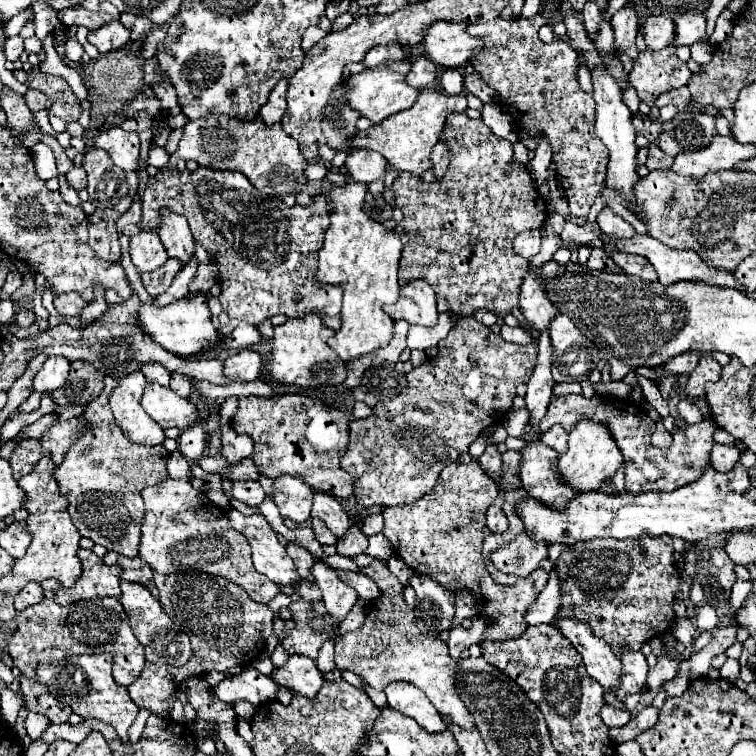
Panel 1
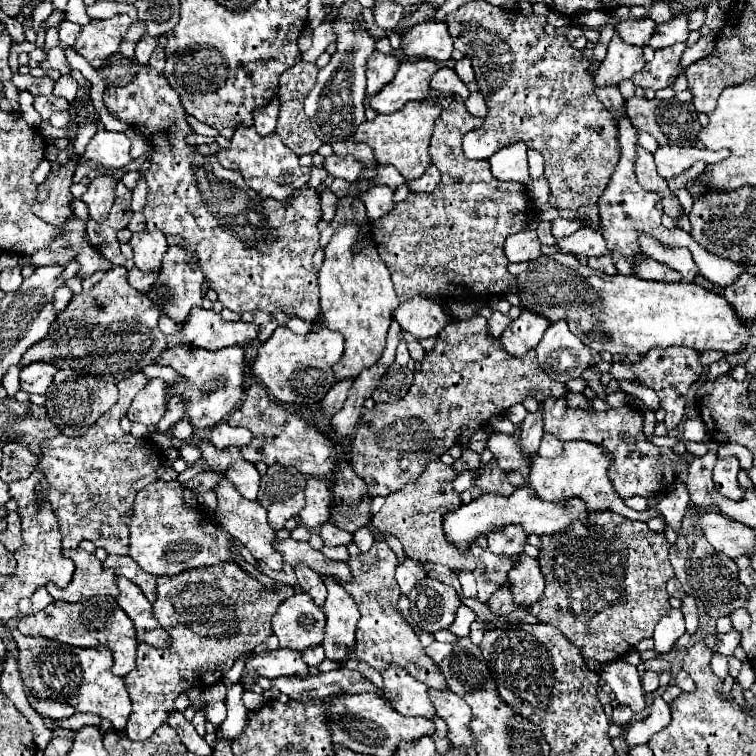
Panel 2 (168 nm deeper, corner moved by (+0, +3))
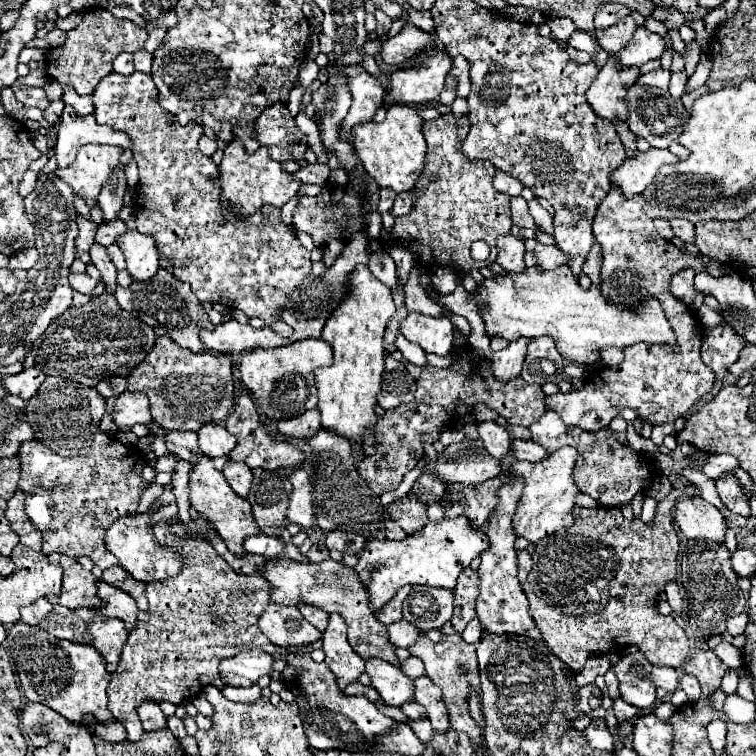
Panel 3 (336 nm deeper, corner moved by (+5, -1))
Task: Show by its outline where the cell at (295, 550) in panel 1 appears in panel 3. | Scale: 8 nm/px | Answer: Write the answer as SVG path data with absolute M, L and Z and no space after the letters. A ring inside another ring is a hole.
M299 603L299 611L301 611L301 615L303 615L309 623L313 623L319 631L325 629L327 619L329 619L329 613L323 613L319 607L307 605L307 603Z

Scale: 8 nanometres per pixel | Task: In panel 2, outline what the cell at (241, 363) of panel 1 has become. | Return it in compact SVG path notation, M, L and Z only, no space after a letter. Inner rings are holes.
M174 345L168 347L162 357L156 361L158 365L172 367L180 379L186 379L184 383L172 385L174 395L182 397L186 405L186 417L196 429L214 427L220 423L226 415L230 415L236 405L242 399L244 391L244 351L242 347L224 347L218 351L206 351L206 349L194 349L192 345Z

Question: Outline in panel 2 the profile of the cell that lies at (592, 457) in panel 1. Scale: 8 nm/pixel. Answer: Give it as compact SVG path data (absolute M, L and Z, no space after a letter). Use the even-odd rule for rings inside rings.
M566 441L564 453L560 457L556 457L556 459L542 459L540 455L534 457L530 477L528 477L530 489L532 489L534 497L538 497L542 501L566 503L572 497L578 497L586 505L586 511L610 509L610 511L624 515L626 519L633 521L648 522L657 516L656 508L638 512L624 505L624 501L614 493L614 487L608 479L608 465L610 463L612 463L612 459L608 457L608 453L600 445L594 445L588 441Z

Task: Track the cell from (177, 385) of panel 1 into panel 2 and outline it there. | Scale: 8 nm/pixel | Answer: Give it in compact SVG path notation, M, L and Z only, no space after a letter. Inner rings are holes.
M172 395L170 401L168 401L168 409L166 409L162 421L158 421L158 425L154 427L154 433L166 433L182 417L184 417L184 403L182 403L180 397Z

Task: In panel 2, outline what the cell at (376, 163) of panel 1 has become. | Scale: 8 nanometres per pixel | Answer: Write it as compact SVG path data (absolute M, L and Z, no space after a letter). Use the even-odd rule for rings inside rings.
M330 155L324 159L322 167L328 171L328 175L332 177L340 177L346 181L356 181L356 177L362 173L362 163L354 161L354 157L338 157L338 155Z

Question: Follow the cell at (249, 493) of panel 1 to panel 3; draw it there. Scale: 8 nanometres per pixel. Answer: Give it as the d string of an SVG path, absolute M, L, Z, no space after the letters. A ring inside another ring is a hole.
M227 461L223 467L223 475L227 477L231 489L239 495L239 497L247 497L251 483L253 483L253 473L245 463L237 463L237 461Z

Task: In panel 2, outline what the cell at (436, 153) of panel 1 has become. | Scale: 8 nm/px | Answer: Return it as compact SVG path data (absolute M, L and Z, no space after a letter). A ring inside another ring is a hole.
M430 165L420 179L408 181L406 185L408 185L408 189L412 193L434 193L434 189L438 187L438 183L440 183L440 171L434 169L434 165Z

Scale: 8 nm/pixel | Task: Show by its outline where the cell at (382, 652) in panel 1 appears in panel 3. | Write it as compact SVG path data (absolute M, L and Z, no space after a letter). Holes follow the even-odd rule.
M281 557L277 561L267 561L267 569L263 577L273 587L271 601L283 603L283 605L297 605L297 603L309 603L315 607L321 607L323 611L337 611L345 623L347 623L347 639L353 647L353 651L363 659L369 661L373 657L379 657L383 661L393 663L395 667L401 667L401 659L395 653L395 645L389 641L387 625L377 619L377 613L369 607L369 587L359 579L359 573L351 567L347 567L343 561L321 561L321 563L299 563L289 557Z

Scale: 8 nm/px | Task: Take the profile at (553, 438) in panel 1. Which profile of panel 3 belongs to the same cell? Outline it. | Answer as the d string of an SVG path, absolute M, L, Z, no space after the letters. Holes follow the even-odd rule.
M515 439L513 441L513 455L515 459L525 459L525 461L543 461L547 457L547 451L539 445L539 443L533 443L531 439L529 441L523 441L523 439Z

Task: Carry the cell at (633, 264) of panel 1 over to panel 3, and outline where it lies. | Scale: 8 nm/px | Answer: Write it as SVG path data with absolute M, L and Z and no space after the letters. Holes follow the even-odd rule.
M685 269L685 271L675 273L669 281L669 291L673 293L673 297L683 301L689 309L697 311L703 305L703 297L701 297L701 293L697 293L693 289L693 277L695 277L693 269Z

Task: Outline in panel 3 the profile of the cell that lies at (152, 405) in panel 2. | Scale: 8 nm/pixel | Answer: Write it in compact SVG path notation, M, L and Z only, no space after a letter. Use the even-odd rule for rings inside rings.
M125 391L119 395L111 419L117 427L133 427L137 423L149 425L153 423L151 409L149 409L149 397L145 393L131 393Z

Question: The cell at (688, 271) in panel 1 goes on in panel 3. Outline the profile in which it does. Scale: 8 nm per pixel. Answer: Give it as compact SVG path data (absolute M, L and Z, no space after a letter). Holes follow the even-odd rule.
M537 245L535 255L537 255L537 265L543 269L557 269L569 263L569 255L565 255L557 245Z

